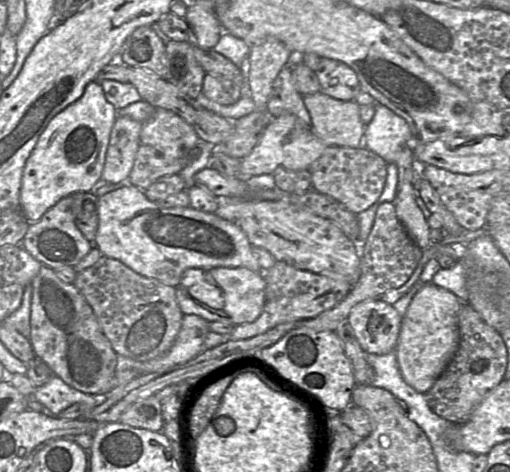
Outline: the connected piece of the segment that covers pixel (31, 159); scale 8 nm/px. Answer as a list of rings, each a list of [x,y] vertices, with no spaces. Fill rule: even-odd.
[[[90,82],[82,96],[57,114],[46,126],[26,160],[20,188],[20,204],[29,223],[38,222],[43,214],[62,198],[74,193],[88,193],[102,176],[110,134],[118,110],[107,101],[100,82]]]

